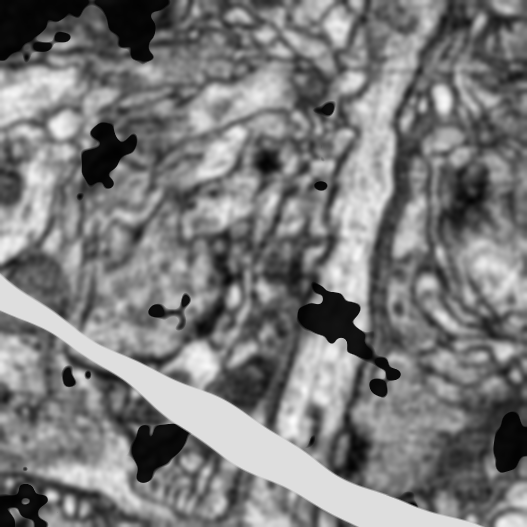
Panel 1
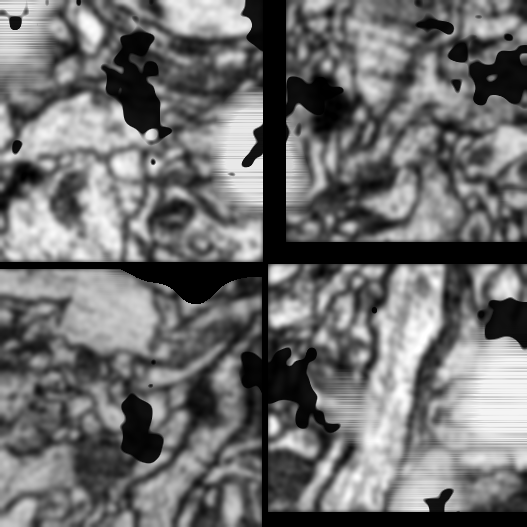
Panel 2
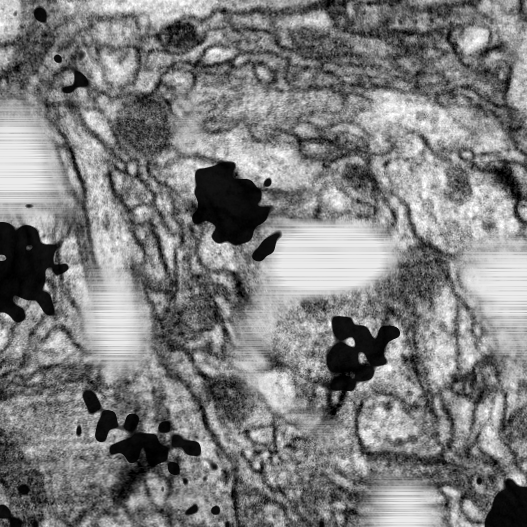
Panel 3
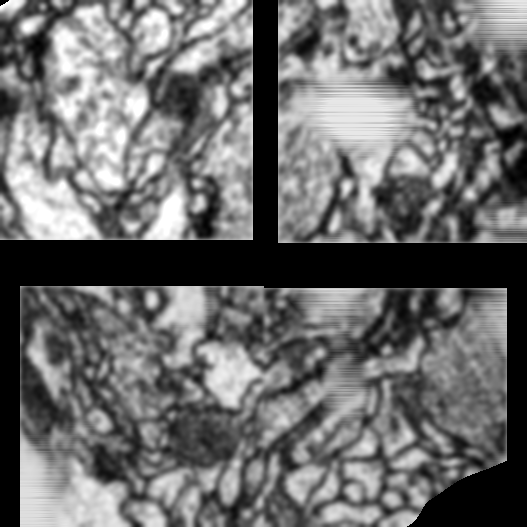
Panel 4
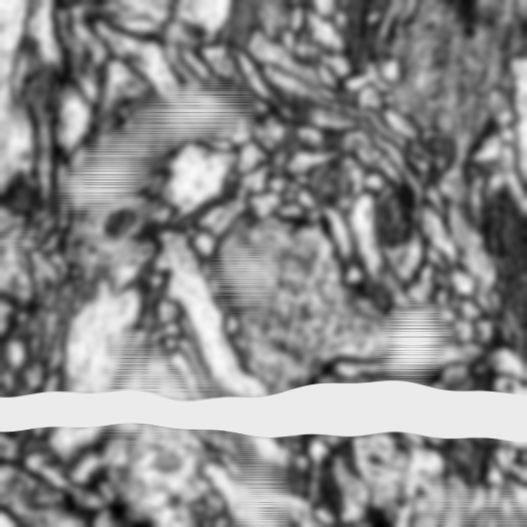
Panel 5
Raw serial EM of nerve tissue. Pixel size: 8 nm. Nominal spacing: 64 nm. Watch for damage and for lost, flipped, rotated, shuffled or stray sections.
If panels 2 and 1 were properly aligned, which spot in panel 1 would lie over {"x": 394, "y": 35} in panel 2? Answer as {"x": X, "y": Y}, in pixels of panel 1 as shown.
{"x": 18, "y": 342}

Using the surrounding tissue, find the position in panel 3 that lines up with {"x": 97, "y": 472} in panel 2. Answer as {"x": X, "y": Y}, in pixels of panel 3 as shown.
{"x": 146, "y": 136}

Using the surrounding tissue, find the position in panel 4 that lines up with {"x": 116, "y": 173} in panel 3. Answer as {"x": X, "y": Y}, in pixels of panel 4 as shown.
{"x": 260, "y": 438}

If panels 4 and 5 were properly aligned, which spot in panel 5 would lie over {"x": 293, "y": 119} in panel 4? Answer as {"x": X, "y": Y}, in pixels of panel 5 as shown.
{"x": 293, "y": 360}

